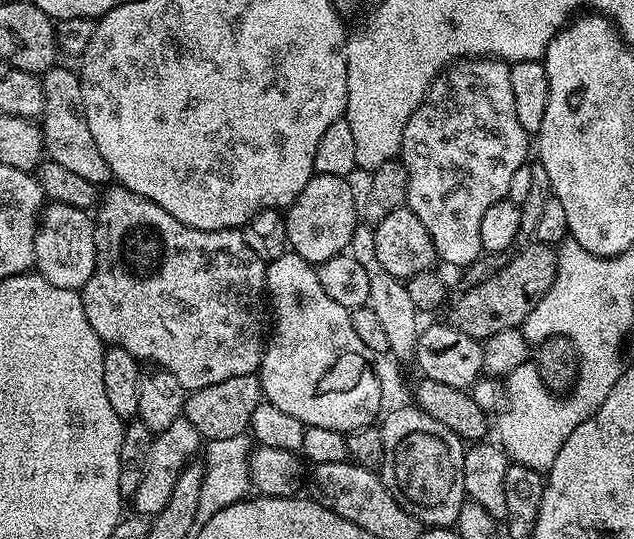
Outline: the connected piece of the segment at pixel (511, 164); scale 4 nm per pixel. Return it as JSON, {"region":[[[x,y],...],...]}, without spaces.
{"region":[[[469,57],[461,59],[447,67],[436,76],[436,80],[428,86],[428,92],[418,105],[418,109],[406,121],[406,129],[402,129],[402,145],[398,156],[399,162],[404,164],[406,177],[408,178],[408,201],[407,206],[416,214],[418,221],[426,225],[430,233],[430,241],[434,241],[436,258],[441,264],[449,263],[452,267],[467,269],[481,258],[484,246],[482,245],[482,217],[490,205],[498,201],[507,199],[510,189],[510,177],[519,167],[525,166],[529,151],[530,155],[530,135],[522,129],[518,122],[518,113],[514,113],[514,92],[510,86],[510,66],[503,59],[493,59],[491,57]]]}

